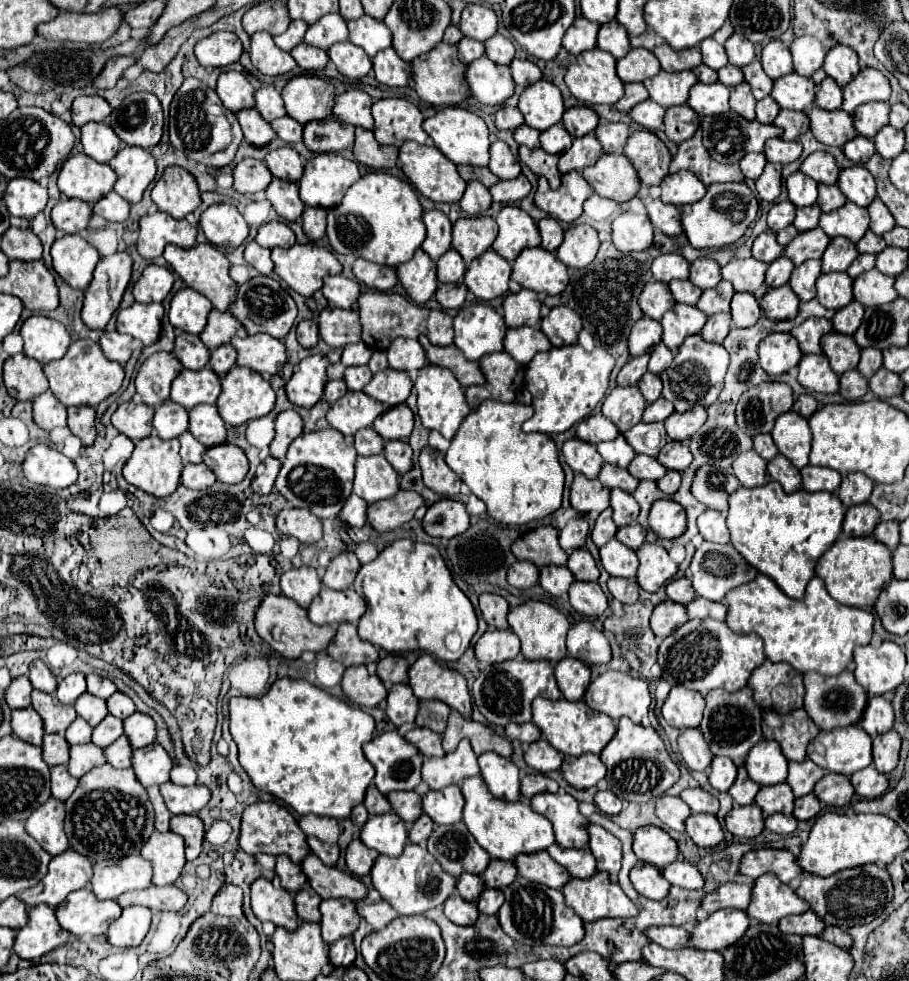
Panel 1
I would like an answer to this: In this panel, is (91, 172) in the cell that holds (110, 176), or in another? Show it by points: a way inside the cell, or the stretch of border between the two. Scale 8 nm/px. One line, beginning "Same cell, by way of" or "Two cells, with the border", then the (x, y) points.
Same cell, by way of (99, 181)

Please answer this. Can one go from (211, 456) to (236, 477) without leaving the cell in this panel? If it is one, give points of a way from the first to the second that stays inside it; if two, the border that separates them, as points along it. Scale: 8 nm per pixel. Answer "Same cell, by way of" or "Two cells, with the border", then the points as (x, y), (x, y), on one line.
Same cell, by way of (224, 467)

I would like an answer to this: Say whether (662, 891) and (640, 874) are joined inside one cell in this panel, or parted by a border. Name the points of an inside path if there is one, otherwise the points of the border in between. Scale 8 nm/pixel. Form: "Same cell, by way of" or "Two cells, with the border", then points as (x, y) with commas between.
Same cell, by way of (649, 887)

